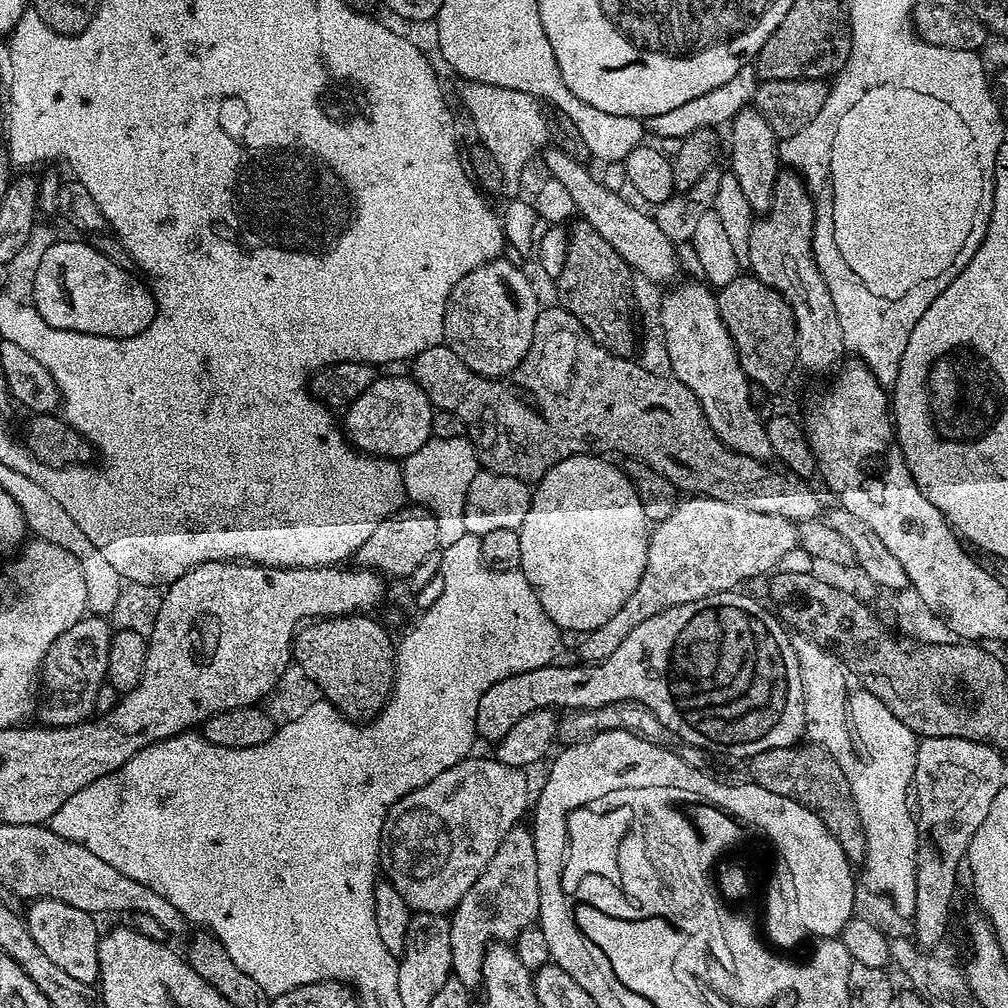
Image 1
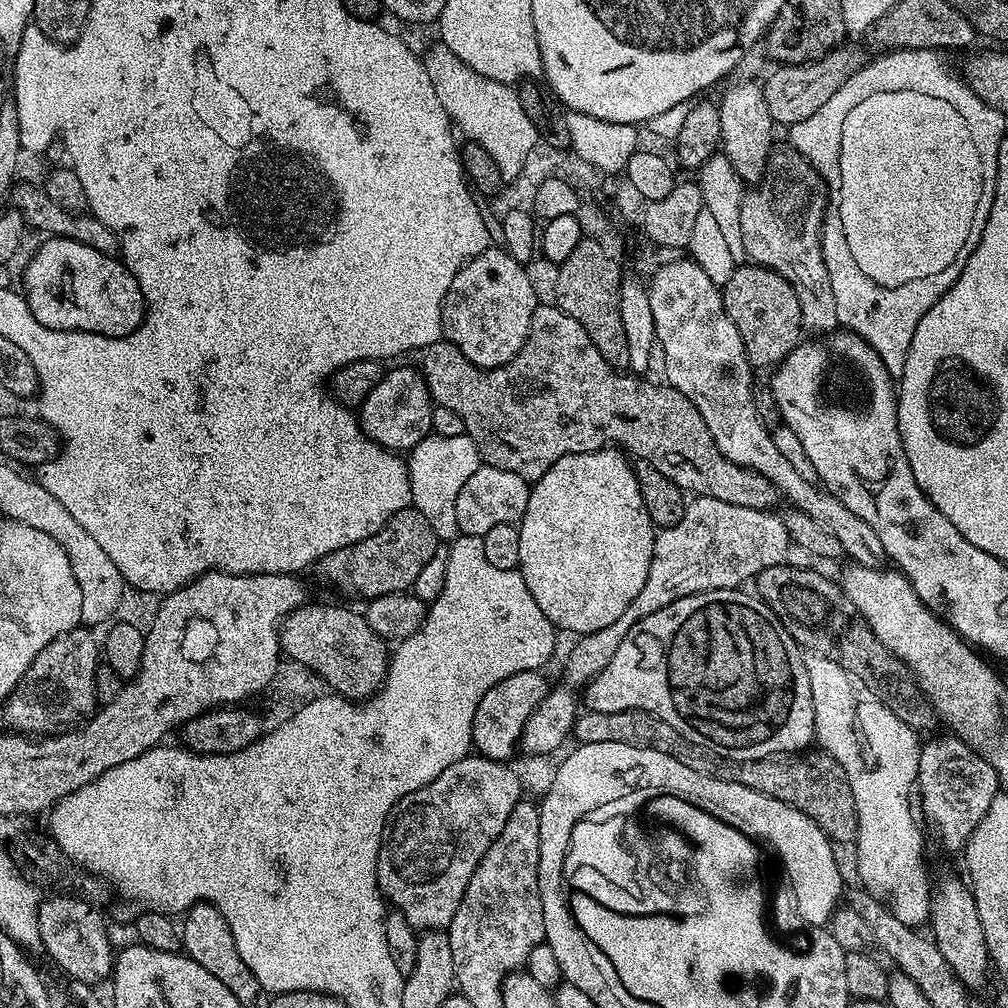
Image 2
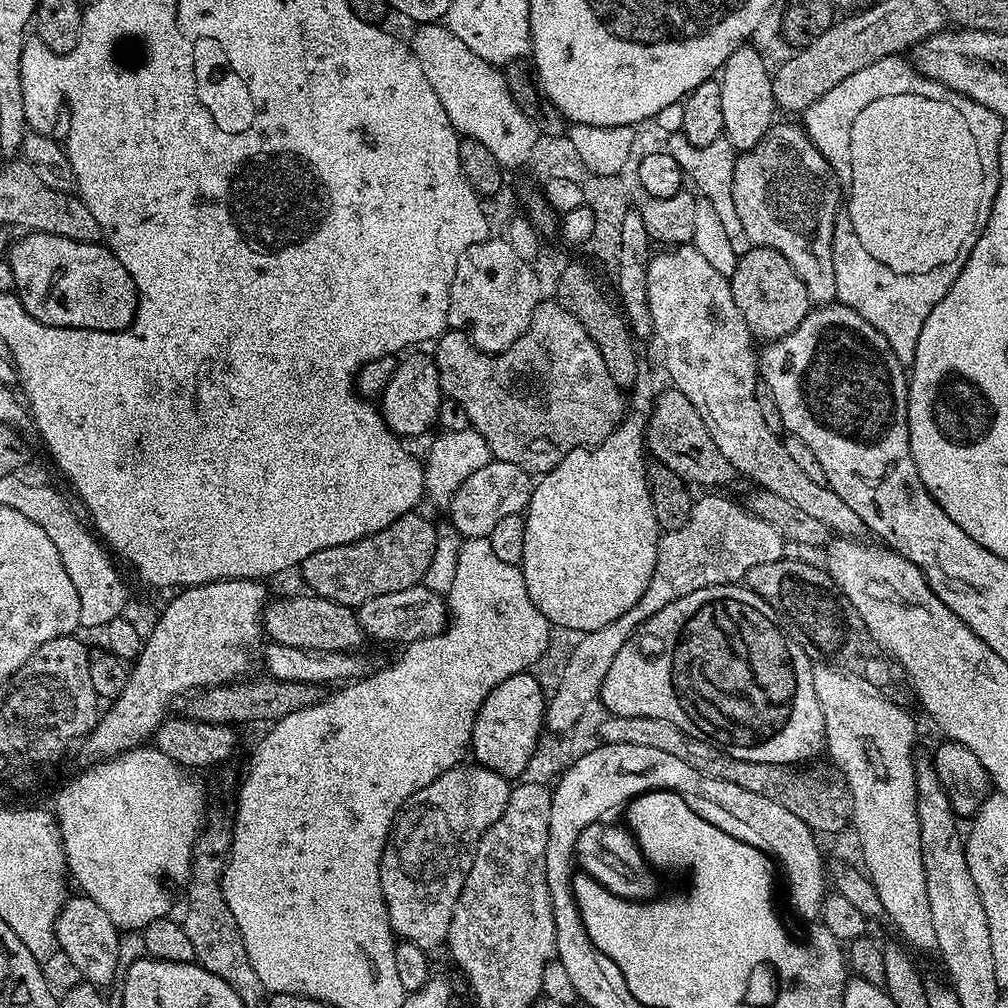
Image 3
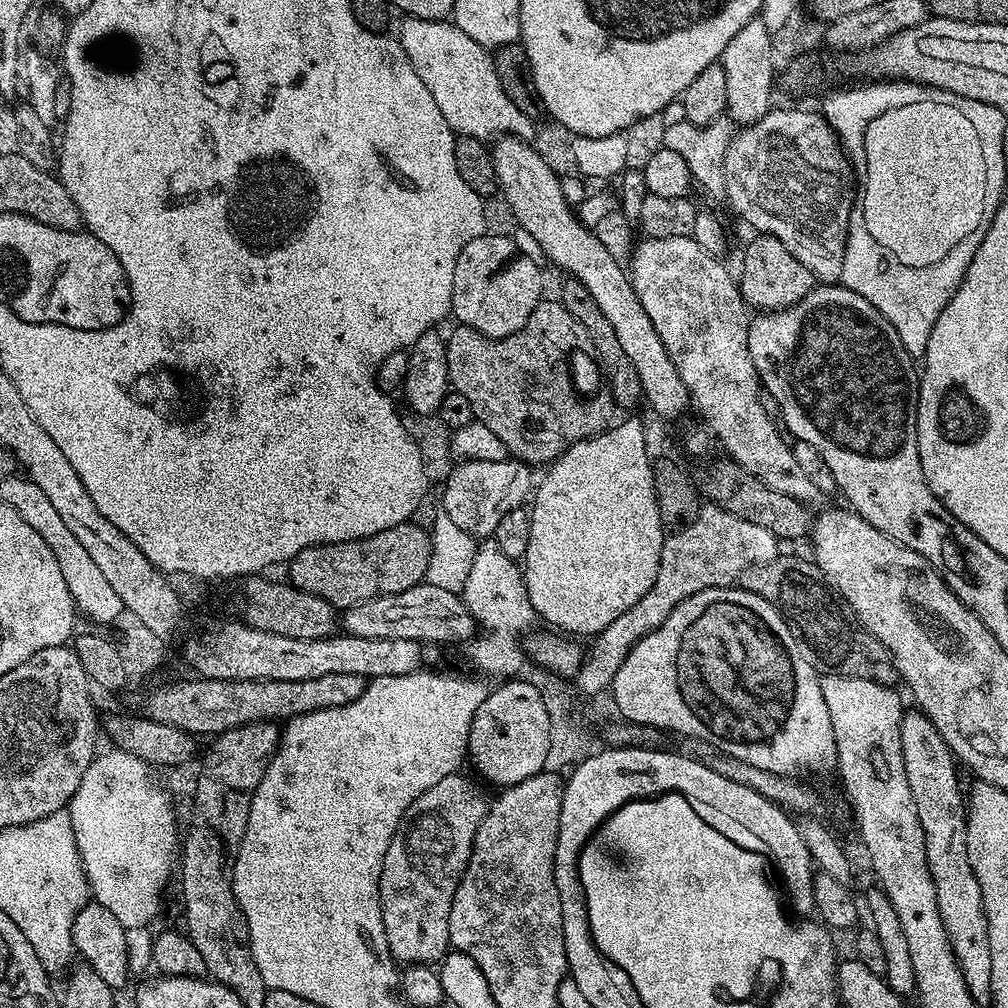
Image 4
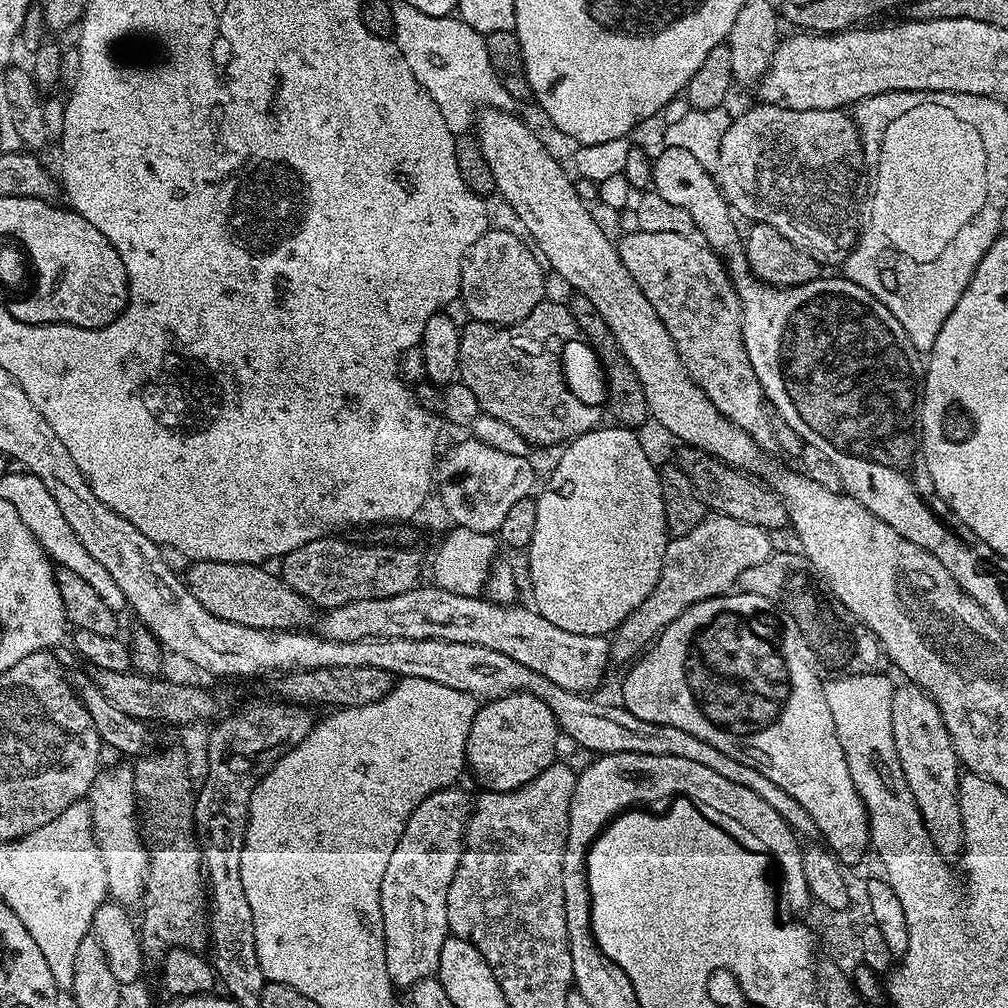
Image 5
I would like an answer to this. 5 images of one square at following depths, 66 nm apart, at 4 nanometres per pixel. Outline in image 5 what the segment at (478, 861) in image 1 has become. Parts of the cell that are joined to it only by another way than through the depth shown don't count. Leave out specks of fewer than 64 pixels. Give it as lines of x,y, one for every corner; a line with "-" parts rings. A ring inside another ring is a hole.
460,786
443,788
426,798
406,822
386,874
382,874
380,905
386,942
386,966
393,985
411,990
427,976
436,976
442,946
450,935
446,918
446,894
454,882
454,870
464,853
464,827
470,815
470,796

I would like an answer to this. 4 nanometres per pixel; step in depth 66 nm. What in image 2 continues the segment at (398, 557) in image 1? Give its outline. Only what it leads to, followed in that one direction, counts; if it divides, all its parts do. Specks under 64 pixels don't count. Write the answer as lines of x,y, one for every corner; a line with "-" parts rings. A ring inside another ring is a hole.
405,506
401,512
387,517
383,526
377,527
362,542
354,542
345,548
336,548
334,554
326,554
319,562
320,576
328,584
333,584
340,592
361,596
364,602
394,594
408,592
421,573
426,562
434,557
438,541
434,526
426,522
426,514
416,508

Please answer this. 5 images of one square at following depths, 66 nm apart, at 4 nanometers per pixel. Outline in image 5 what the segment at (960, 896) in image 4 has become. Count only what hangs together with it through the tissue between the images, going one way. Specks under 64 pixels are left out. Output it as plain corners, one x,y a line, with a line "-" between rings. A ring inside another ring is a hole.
900,682
892,689
892,705
890,706
890,726
894,730
894,750
898,750
898,758
902,762
902,774
908,783
910,794
920,811
920,819
928,830
928,837
939,856
959,857
964,851
964,823
960,813
960,778
962,765
956,756
954,746
950,742
950,734
946,730
946,722
942,722
942,714
938,706
914,683

